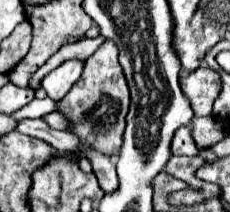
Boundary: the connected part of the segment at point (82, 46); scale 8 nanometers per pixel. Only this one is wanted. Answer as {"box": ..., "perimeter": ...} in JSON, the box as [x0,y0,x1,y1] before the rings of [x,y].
{"box":[29,36,105,88],"perimeter":[[[97,36],[97,38],[93,38],[93,40],[85,38],[85,40],[73,42],[73,44],[69,44],[69,46],[61,46],[61,48],[33,74],[29,86],[31,86],[31,88],[37,88],[39,82],[41,82],[41,78],[43,78],[45,74],[49,74],[51,70],[55,70],[57,66],[61,66],[65,60],[87,60],[103,42],[105,42],[105,38],[103,38],[103,36]]]}

